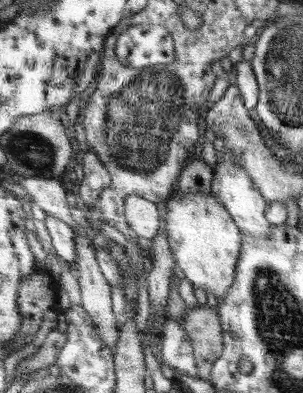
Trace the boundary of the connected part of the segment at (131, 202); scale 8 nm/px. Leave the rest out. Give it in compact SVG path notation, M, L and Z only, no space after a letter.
M130 195L123 203L126 209L125 216L132 231L140 238L151 239L158 233L160 214L156 203L138 195Z

